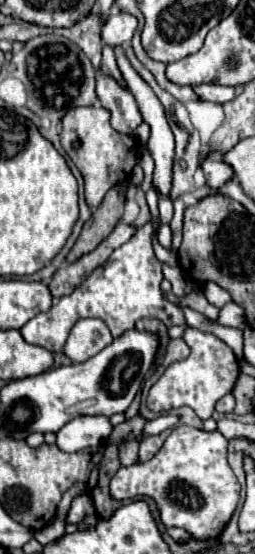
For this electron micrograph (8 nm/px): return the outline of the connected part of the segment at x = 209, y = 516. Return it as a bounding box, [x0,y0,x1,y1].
[111,429,239,538]

